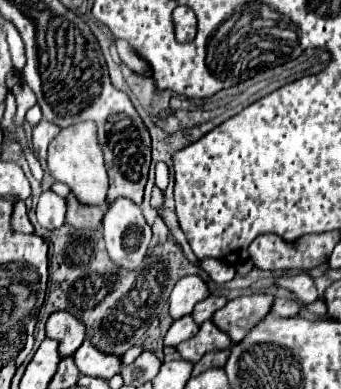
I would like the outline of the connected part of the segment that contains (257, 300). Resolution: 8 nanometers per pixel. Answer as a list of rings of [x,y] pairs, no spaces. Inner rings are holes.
[[[271,294],[239,296],[227,302],[225,308],[217,310],[213,322],[217,322],[217,326],[225,334],[229,334],[233,344],[237,344],[241,342],[241,338],[245,338],[249,330],[253,330],[253,326],[257,326],[257,322],[261,322],[261,318],[265,318],[265,314],[271,312],[271,306],[273,306]]]

